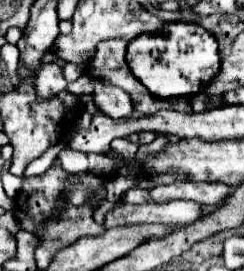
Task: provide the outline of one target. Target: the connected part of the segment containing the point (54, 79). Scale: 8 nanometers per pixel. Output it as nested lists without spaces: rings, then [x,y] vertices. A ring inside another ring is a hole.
[[[45,63],[35,77],[35,87],[41,97],[51,97],[59,91],[65,91],[67,79],[63,75],[63,67],[57,63]]]

